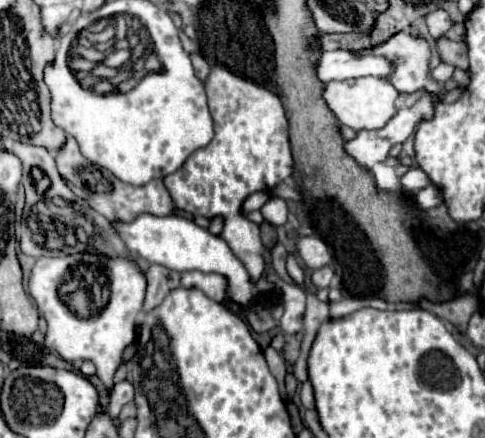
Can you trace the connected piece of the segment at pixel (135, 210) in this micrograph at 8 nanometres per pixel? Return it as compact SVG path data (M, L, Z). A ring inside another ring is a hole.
M66 136L66 142L56 152L56 166L58 166L60 176L68 184L68 188L78 198L86 200L92 206L92 210L96 210L98 214L102 214L108 220L120 218L122 222L130 222L132 218L136 218L136 214L164 216L164 214L172 214L174 212L172 198L170 198L170 194L168 194L168 190L166 190L162 180L152 180L152 182L148 182L144 186L126 184L126 182L118 180L112 172L108 172L102 166L96 166L94 162L84 158L82 152L78 150L76 140L72 136Z

